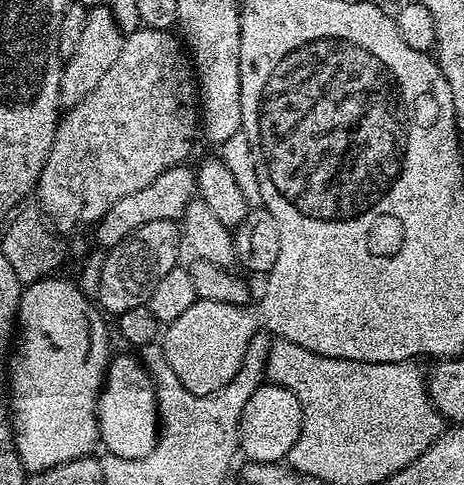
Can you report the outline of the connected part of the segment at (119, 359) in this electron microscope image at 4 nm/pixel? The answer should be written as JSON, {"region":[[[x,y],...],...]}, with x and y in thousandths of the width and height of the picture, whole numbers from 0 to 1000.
{"region":[[[252,732],[235,742],[220,806],[211,812],[211,903],[235,936],[261,946],[319,942],[345,895],[332,784],[304,738]]]}

